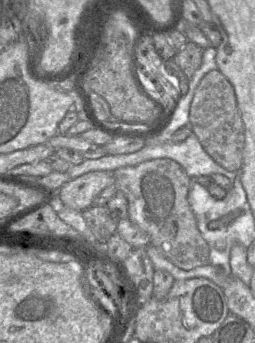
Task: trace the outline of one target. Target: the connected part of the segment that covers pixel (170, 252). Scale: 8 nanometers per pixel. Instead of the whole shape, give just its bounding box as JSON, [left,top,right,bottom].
[114,158,210,270]

